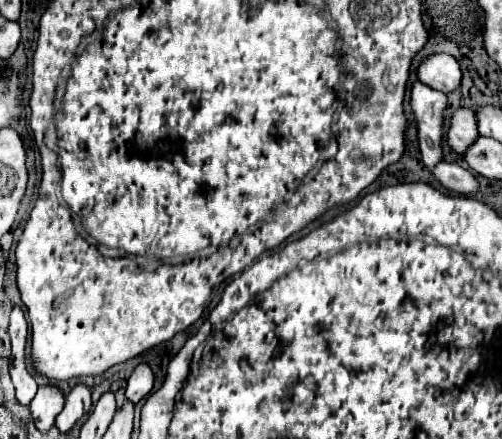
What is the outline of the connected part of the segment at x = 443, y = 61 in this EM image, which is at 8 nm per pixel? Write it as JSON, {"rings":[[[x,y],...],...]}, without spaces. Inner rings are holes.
{"rings":[[[431,55],[419,67],[419,81],[441,93],[451,93],[461,85],[459,63],[451,55]]]}

